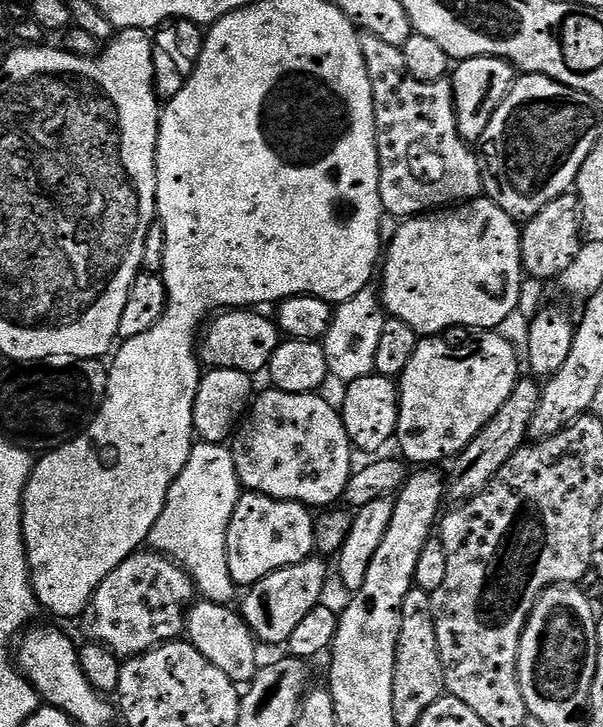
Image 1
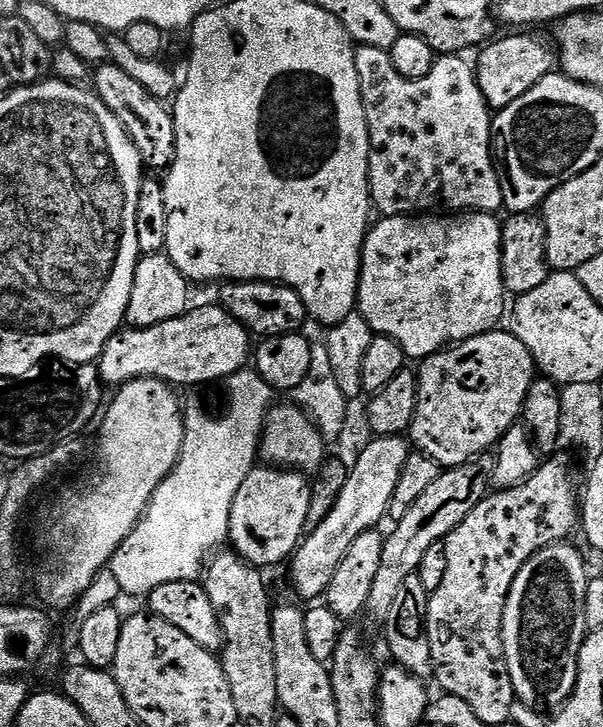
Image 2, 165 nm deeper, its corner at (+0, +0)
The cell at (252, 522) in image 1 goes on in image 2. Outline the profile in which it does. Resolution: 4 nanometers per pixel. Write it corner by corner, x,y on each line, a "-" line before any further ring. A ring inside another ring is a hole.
275,466
252,468
250,474
246,474
246,482
238,486
238,494
234,494
234,506
230,506
228,540
231,551
261,570
269,570
283,560
285,563
305,537
312,487
303,472

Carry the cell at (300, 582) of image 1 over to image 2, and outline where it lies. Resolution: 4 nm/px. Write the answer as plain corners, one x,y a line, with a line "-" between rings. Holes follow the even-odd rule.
376,436
361,450
360,457
351,461
345,486
337,494
334,508
319,523
318,530
305,535
290,557
292,584
301,601
319,601
316,599
319,596
321,599
327,593
330,582
334,582
334,574
338,566
342,566
346,550
354,546
354,538
373,531
376,523
387,517
390,498
394,498
409,451
410,444
404,436

